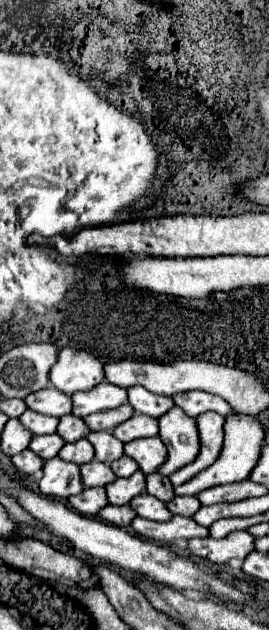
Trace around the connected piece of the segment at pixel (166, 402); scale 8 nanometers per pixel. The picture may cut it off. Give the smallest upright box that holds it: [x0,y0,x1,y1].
[127,386,173,418]

